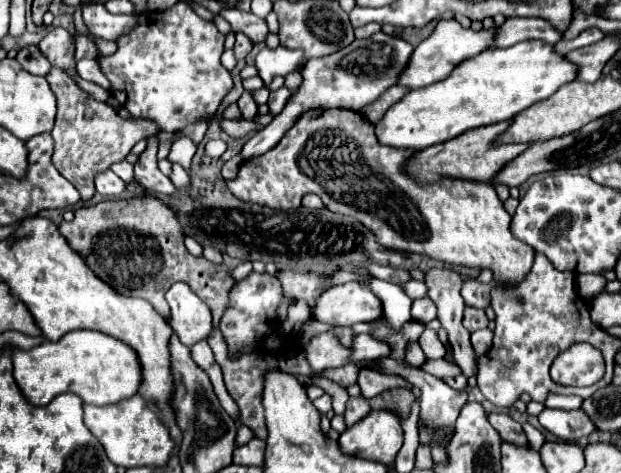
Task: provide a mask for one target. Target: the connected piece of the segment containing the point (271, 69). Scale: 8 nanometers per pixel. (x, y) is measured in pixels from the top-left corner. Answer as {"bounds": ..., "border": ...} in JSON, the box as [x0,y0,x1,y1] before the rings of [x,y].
{"bounds":[256,46,306,86],"border":[[[278,46],[276,50],[264,48],[256,56],[258,74],[260,74],[260,78],[264,80],[266,86],[272,82],[274,76],[286,76],[290,72],[302,70],[304,64],[306,64],[304,54],[300,54],[300,50],[288,50],[284,46]]]}

